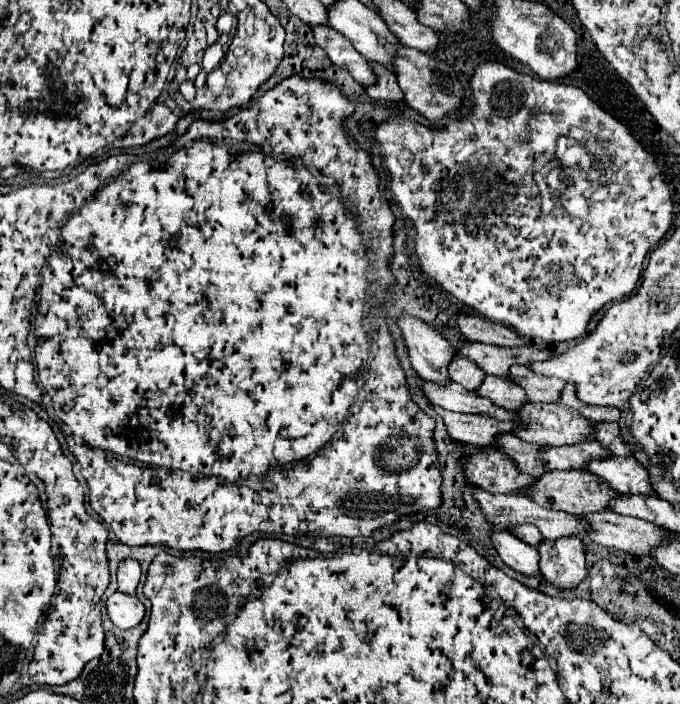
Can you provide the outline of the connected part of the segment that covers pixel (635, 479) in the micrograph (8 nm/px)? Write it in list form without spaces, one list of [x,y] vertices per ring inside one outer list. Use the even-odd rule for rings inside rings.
[[[612,456],[608,460],[594,460],[594,464],[588,466],[588,472],[604,476],[604,480],[608,480],[608,484],[612,484],[612,488],[616,488],[620,494],[658,496],[650,484],[648,470],[640,466],[636,458]]]

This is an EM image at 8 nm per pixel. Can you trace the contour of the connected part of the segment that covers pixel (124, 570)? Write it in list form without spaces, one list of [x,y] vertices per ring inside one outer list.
[[[126,558],[118,566],[118,590],[124,594],[134,594],[136,586],[140,582],[142,568],[140,562],[134,558]]]

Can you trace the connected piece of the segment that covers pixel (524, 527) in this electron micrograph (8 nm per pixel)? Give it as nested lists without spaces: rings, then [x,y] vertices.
[[[518,524],[518,526],[506,526],[506,530],[510,532],[510,534],[514,534],[518,540],[522,540],[522,542],[526,542],[528,546],[538,546],[542,540],[544,540],[544,536],[540,534],[540,530],[536,528],[536,526],[532,526],[532,524]]]

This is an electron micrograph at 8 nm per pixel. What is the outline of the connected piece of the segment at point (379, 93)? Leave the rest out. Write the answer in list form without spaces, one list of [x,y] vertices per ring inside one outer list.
[[[370,62],[370,66],[376,72],[378,82],[366,88],[366,94],[376,102],[404,102],[404,94],[396,82],[396,76],[388,72],[384,66],[378,66],[374,62]]]

